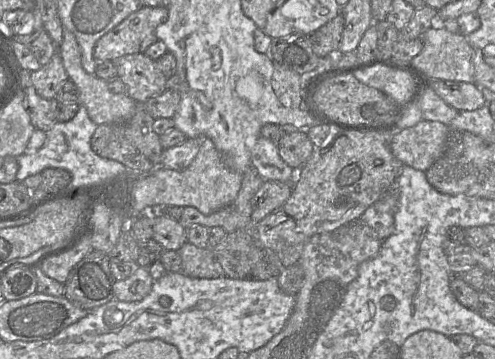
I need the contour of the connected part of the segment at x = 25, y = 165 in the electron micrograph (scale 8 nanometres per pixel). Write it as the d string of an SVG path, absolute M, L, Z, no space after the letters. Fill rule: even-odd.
M80 105L76 115L67 122L56 122L46 132L44 145L35 153L16 157L19 169L16 175L17 181L24 181L28 176L41 173L47 168L62 168L71 173L72 179L67 187L64 187L57 196L71 197L74 195L93 195L98 189L112 181L130 181L134 173L116 160L106 159L97 155L91 147L91 137L96 131L97 125L93 123L86 108Z

